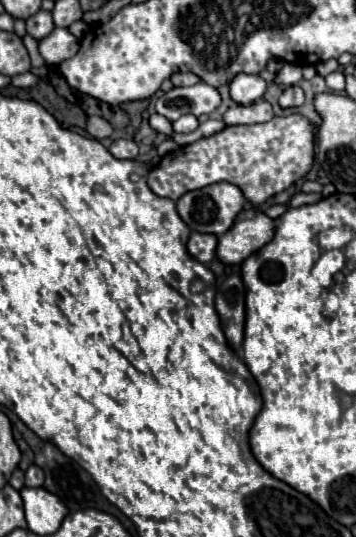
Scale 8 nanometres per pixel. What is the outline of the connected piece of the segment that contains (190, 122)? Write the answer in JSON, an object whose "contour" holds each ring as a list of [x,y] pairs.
{"contour":[[[183,115],[181,119],[177,119],[175,123],[173,123],[173,131],[175,133],[191,133],[191,131],[195,131],[197,129],[197,117],[191,117],[191,115]]]}

